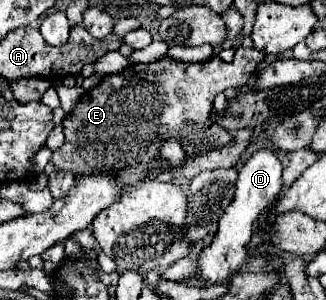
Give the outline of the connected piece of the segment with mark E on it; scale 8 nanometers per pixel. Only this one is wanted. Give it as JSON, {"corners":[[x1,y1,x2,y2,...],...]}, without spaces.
{"corners":[[248,36,234,52,232,62,224,62,218,56,206,62,180,62,166,56,150,64,130,64,122,72,108,74,98,86,86,90,76,108,64,118,66,140,52,154,50,162,58,170,72,170,74,174,98,174,154,160,166,138,178,138,192,156,228,146,232,136,210,122,214,96,228,86,246,86,262,56,260,50,254,50]]}

